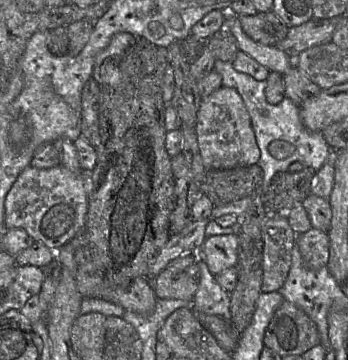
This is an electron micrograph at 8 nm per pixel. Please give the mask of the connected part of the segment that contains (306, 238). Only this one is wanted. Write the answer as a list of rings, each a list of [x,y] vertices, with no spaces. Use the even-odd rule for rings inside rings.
[[[312,227],[306,233],[297,236],[296,244],[307,269],[316,271],[328,265],[330,255],[328,232]]]

